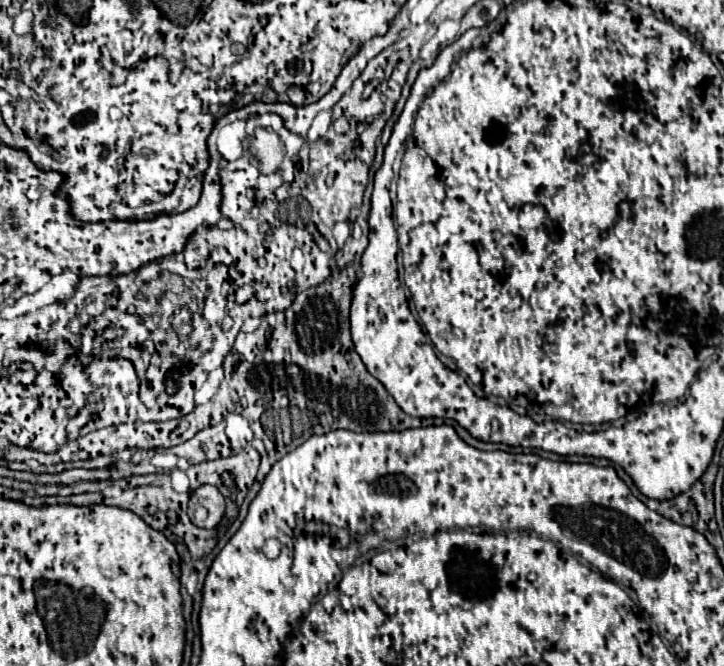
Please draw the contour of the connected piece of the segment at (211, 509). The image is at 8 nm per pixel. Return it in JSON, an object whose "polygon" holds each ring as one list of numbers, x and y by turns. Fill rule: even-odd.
{"polygon":[[204,484,202,488,196,488,190,494,190,506,188,506,190,518,194,518,196,506,202,506,208,510,208,518,198,524,202,528,214,528,224,516,224,496,218,492,218,488,214,488,210,484]]}

